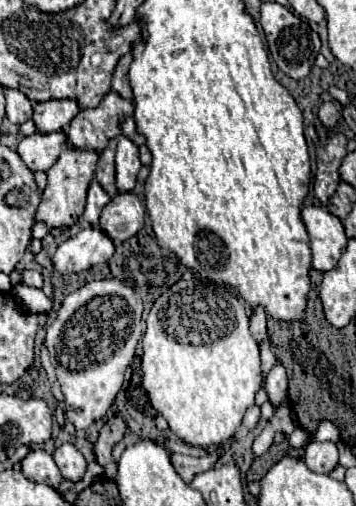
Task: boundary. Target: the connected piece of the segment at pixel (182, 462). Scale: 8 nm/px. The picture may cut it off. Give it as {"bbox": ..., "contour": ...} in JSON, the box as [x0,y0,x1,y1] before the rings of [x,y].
{"bbox":[169,454,217,484],"contour":[[[171,454],[169,458],[171,458],[175,472],[183,478],[185,484],[191,484],[195,474],[199,474],[201,470],[209,470],[217,462],[217,454],[207,454],[203,458],[185,456],[185,454]]]}

